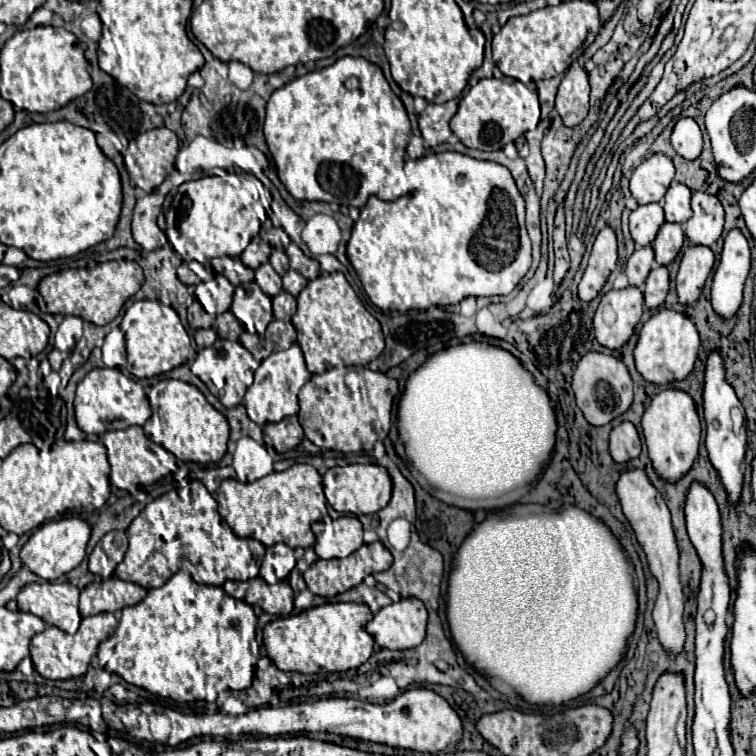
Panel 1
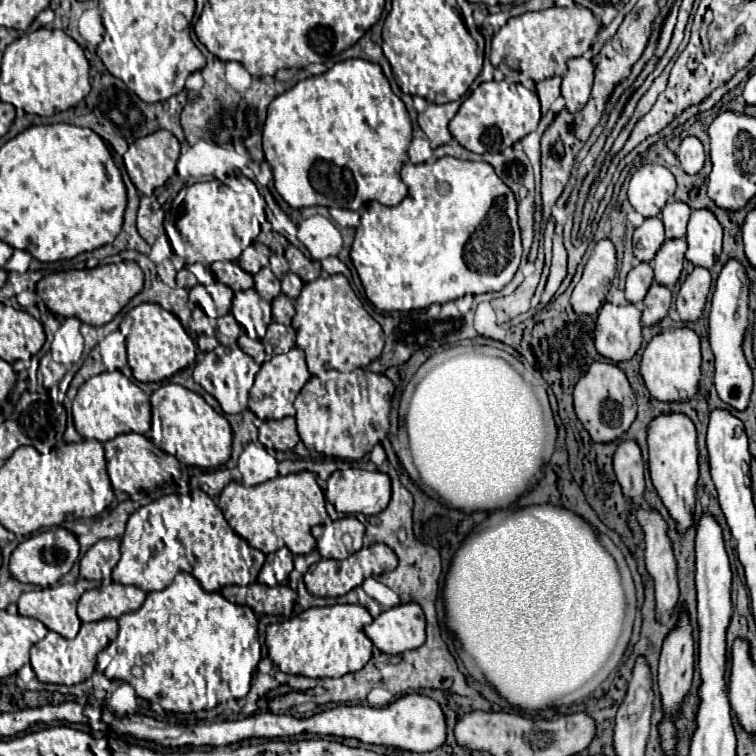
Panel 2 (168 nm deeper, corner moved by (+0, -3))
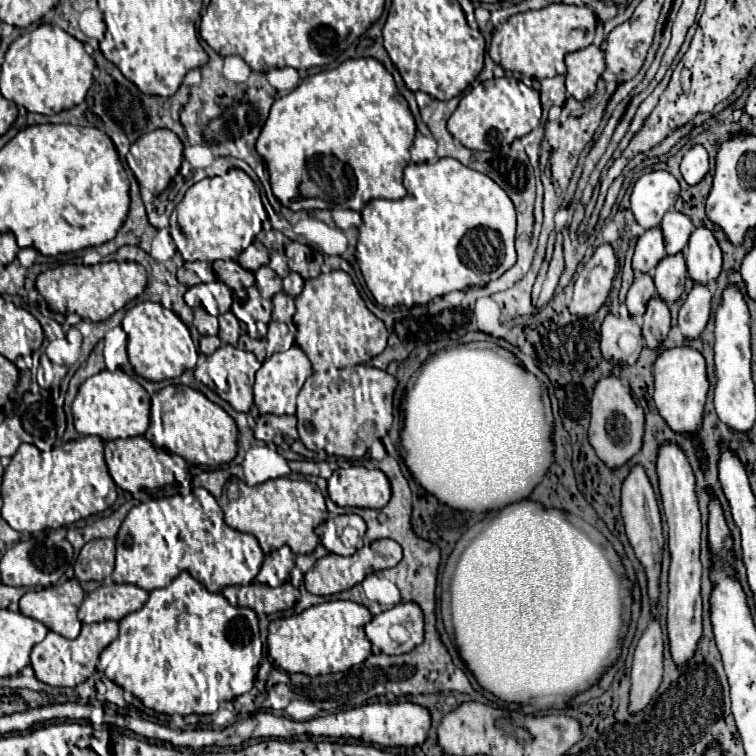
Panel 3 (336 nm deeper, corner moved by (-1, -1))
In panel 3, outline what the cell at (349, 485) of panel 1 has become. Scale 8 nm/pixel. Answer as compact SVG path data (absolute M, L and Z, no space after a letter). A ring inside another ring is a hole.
M336 469L328 479L328 495L340 507L382 509L390 501L390 483L380 469Z

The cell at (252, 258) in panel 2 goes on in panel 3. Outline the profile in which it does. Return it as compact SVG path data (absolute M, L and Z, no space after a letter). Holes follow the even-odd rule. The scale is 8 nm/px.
M254 241L248 249L244 249L238 257L238 263L248 269L248 271L256 271L260 269L262 265L268 265L268 249L260 243L260 241Z

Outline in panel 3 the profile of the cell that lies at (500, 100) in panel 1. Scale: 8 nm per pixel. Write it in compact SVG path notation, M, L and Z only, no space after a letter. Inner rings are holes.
M504 76L494 79L490 85L474 85L470 93L460 99L456 111L448 119L448 131L468 149L494 151L500 149L502 143L510 145L514 139L530 133L540 125L541 116L542 104L538 91L513 77Z

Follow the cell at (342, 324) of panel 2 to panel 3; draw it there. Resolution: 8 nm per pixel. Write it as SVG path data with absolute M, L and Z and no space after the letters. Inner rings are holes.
M342 269L322 273L304 283L302 293L296 297L296 343L312 361L314 371L334 367L356 367L380 355L386 347L388 331L384 323L368 311L350 275Z

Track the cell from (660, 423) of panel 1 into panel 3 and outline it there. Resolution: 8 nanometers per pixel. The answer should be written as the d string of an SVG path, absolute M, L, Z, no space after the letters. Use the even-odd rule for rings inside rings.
M666 441L658 447L658 461L656 461L658 485L664 503L664 513L668 521L668 549L672 555L670 563L670 579L668 579L668 641L670 641L670 655L676 667L684 667L698 647L702 637L702 597L700 597L700 511L698 511L698 497L696 497L696 477L692 465L678 443Z

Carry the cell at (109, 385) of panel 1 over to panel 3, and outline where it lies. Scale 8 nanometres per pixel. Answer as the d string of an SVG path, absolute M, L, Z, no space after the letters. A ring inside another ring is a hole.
M100 371L80 385L72 403L72 415L80 435L96 435L104 441L144 435L150 425L150 397L144 387L124 371Z

